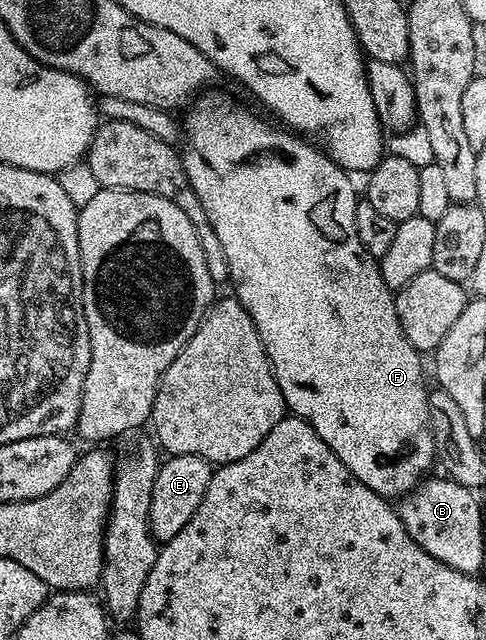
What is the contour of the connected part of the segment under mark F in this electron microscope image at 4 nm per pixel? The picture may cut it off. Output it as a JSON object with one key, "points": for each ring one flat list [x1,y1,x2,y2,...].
{"points":[[204,91,186,109,188,112,183,120,183,136,187,139,187,145,181,148,181,155,189,186,193,186,193,194,197,194,201,210,205,210,209,226,213,226,213,231,221,242,221,250,225,250,229,284,230,287,235,287,234,299,239,300,241,306,245,306,249,318,253,318,253,326,257,326,261,346,265,346,265,354,277,378,277,386,281,386,283,401,288,409,294,415,300,416,306,424,313,426,317,438,321,438,321,442,325,442,325,446,329,446,329,450,333,450,333,454,337,454,337,458,345,462,353,478,365,482,365,486,369,486,369,490,377,494,388,498,402,498,417,487,419,481,432,471,436,463,435,443,429,426,429,385,423,381,424,357,415,349,413,342,405,338,405,330,401,330,401,322,397,322,392,289,385,286,385,278,381,278,376,257,370,256,361,246,361,238,357,238,357,195,355,196,355,188,351,185,352,177,334,164,326,152,308,142,302,135,282,127,270,128,261,117,254,116,249,109,242,108,239,104,234,104,225,93,215,91]]}

